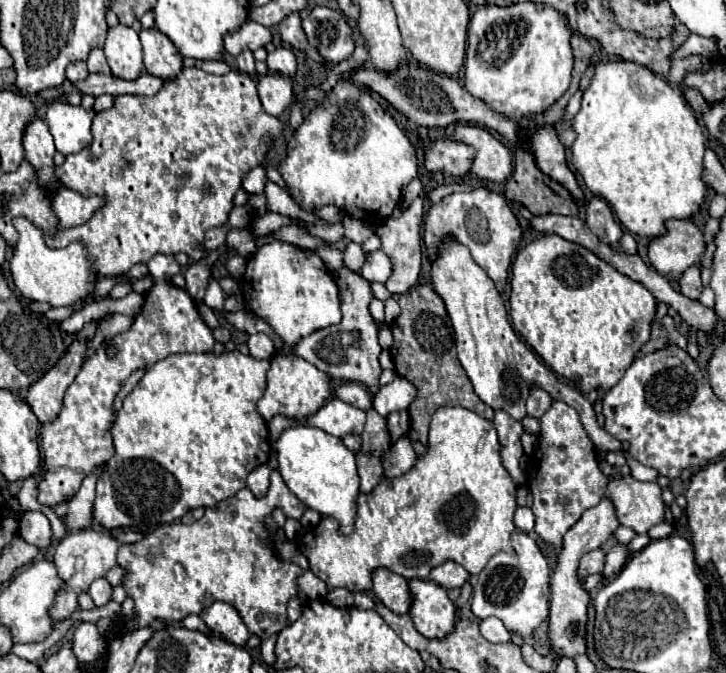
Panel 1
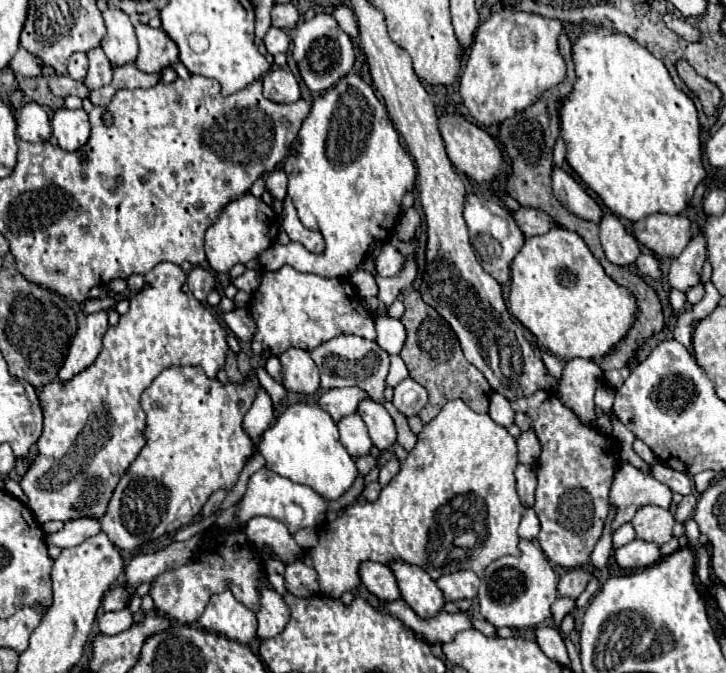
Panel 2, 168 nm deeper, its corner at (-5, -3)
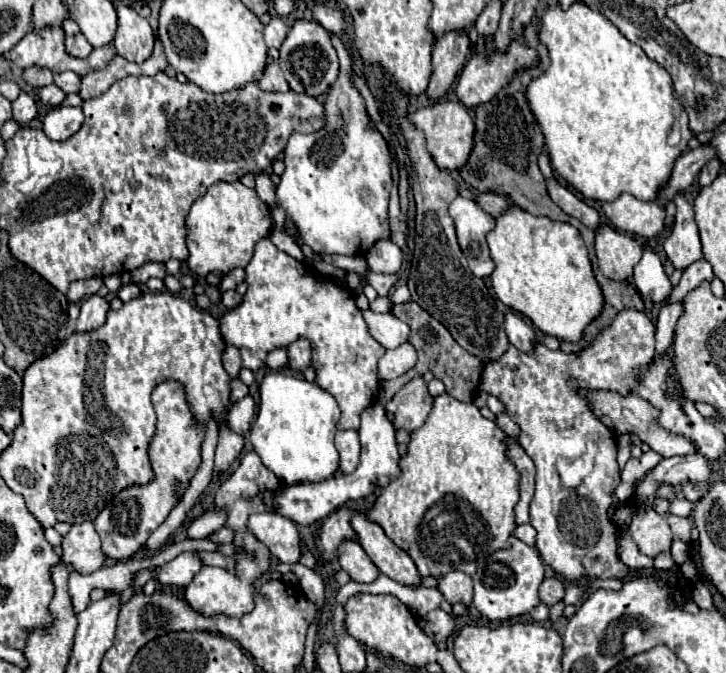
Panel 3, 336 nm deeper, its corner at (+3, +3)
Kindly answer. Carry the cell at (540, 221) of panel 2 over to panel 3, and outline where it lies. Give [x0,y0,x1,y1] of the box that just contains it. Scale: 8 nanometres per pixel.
[474,192,512,216]

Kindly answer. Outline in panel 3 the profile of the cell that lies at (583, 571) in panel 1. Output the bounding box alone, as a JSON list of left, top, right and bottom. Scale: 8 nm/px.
[540,578,564,606]

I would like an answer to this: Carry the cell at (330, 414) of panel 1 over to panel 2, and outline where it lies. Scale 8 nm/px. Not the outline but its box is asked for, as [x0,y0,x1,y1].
[336,414,372,458]

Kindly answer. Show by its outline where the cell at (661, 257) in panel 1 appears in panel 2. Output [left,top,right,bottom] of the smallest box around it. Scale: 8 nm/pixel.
[634,214,692,260]

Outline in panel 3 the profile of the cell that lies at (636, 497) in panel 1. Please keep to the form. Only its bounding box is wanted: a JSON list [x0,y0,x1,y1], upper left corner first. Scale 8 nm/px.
[628,508,672,558]

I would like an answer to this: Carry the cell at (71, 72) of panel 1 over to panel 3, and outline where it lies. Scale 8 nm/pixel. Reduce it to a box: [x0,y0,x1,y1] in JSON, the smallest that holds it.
[66,34,92,58]

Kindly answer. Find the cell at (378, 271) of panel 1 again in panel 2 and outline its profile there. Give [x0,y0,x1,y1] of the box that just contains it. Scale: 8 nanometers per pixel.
[376,244,402,276]

